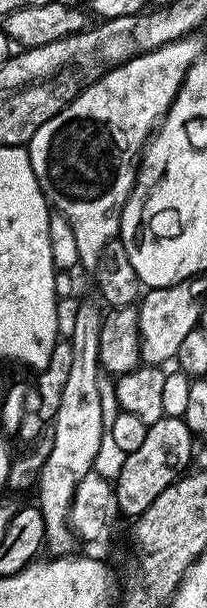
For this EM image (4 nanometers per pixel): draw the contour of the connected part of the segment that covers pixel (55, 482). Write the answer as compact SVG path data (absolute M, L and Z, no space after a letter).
M83 300L79 304L76 325L68 338L72 347L72 367L64 391L60 394L60 407L52 418L52 455L48 455L36 486L36 504L44 515L45 548L51 549L49 552L54 555L70 555L75 552L76 538L73 529L70 528L72 499L76 495L80 479L84 479L84 475L88 475L95 468L94 460L102 449L102 441L104 445L104 434L108 429L107 422L102 422L104 370L98 362L104 309L97 300L94 301Z

